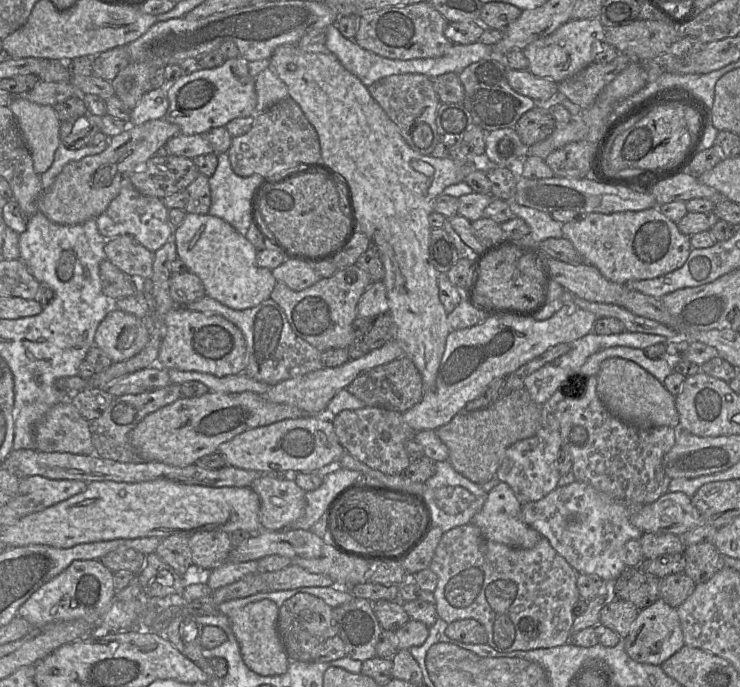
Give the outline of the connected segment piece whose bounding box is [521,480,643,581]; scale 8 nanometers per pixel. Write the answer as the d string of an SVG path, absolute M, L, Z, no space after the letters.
M575 480L573 483L556 487L544 498L523 503L522 520L549 540L551 546L578 572L596 575L603 581L615 580L626 567L624 545L629 540L639 540L643 532L631 524L630 516L636 509L630 509L609 495L594 487Z

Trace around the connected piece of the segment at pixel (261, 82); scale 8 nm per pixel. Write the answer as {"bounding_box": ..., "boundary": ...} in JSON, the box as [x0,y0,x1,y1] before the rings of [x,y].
{"bounding_box":[255,69,288,114],"boundary":[[[271,69],[260,72],[255,77],[257,94],[256,113],[262,114],[288,97],[286,84]]]}

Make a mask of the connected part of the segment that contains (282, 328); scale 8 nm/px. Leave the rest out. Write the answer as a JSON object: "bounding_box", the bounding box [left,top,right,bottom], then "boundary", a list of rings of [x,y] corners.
{"bounding_box":[187,296,324,386],"boundary":[[[204,296],[187,305],[187,308],[222,316],[242,331],[248,350],[245,372],[257,381],[273,386],[287,379],[324,368],[321,352],[294,333],[283,309],[271,298],[253,308],[234,310],[209,296]]]}

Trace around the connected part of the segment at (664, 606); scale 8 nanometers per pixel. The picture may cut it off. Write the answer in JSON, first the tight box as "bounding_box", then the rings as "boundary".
{"bounding_box":[623,598,685,665],"boundary":[[[660,598],[640,610],[623,643],[628,656],[636,662],[661,665],[685,645],[677,608],[671,607]]]}

